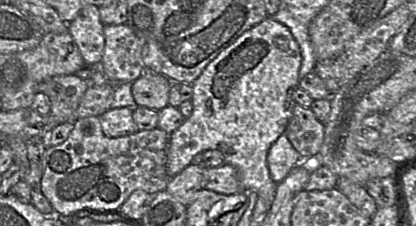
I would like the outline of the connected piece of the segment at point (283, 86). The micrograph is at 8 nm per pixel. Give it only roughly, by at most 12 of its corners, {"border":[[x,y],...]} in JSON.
{"border":[[270,17],[192,83],[169,177],[217,150],[272,204],[300,48]]}

